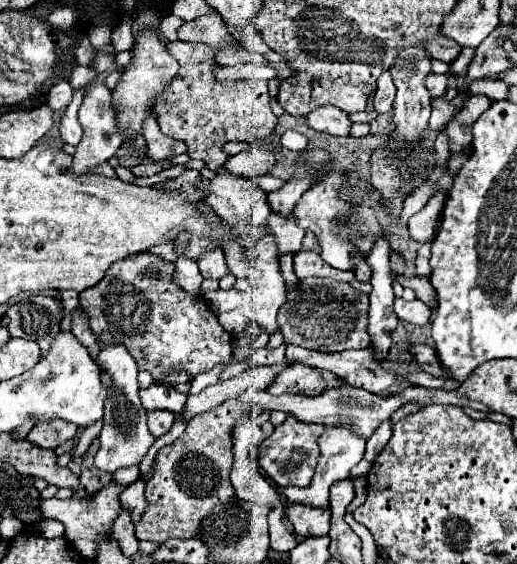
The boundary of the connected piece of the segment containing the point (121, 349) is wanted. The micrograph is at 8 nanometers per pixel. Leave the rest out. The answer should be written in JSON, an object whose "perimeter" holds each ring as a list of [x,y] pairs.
{"perimeter":[[[102,332],[98,336],[98,346],[100,352],[96,356],[96,364],[100,366],[102,372],[106,372],[112,378],[112,386],[108,388],[108,398],[106,398],[106,408],[104,408],[104,426],[100,432],[100,450],[94,456],[96,468],[114,474],[116,470],[124,466],[138,466],[150,446],[154,444],[154,436],[150,434],[146,426],[146,410],[140,404],[138,398],[138,368],[132,356],[128,354],[126,346],[114,338],[112,332]]]}

